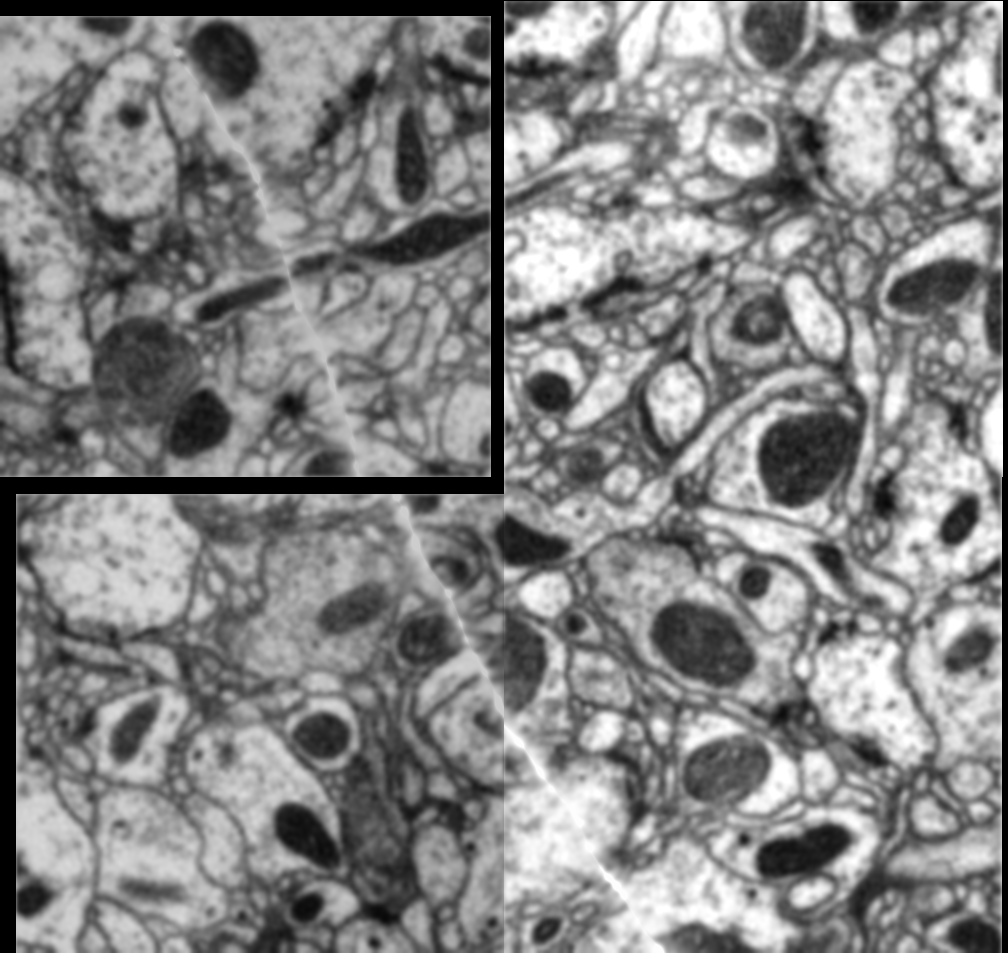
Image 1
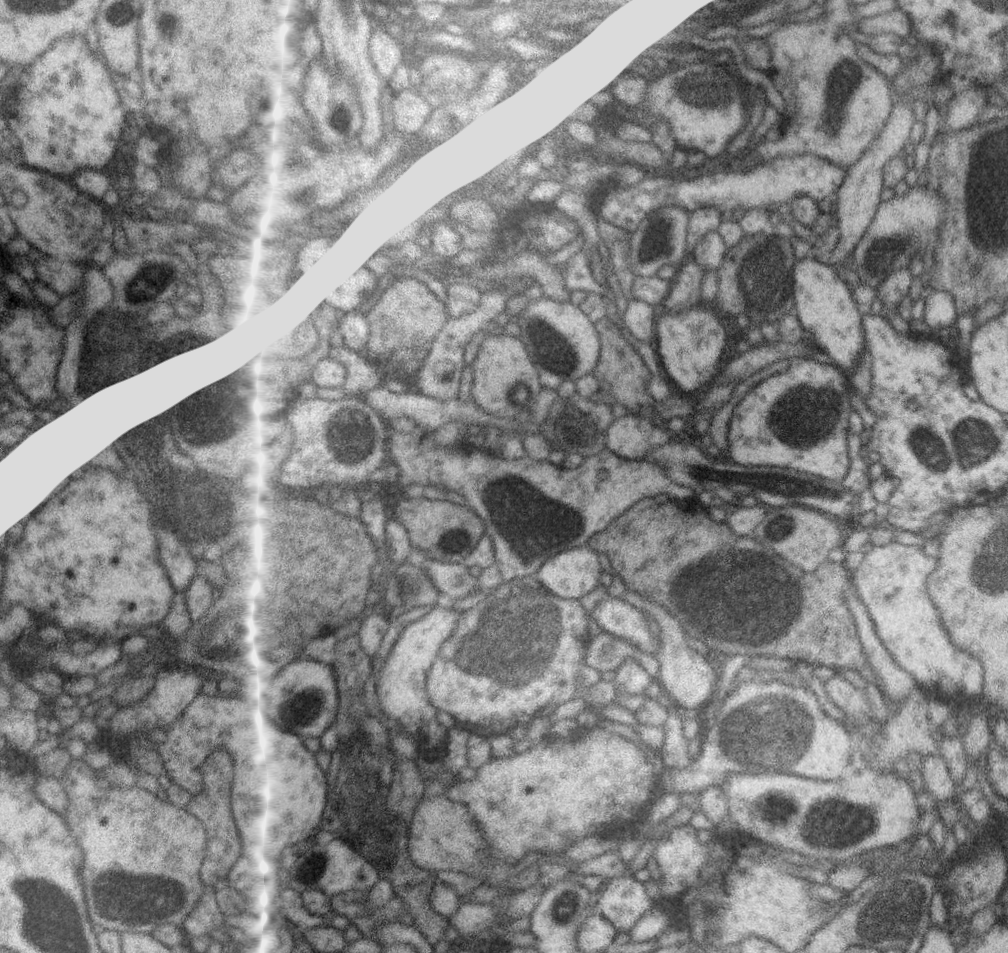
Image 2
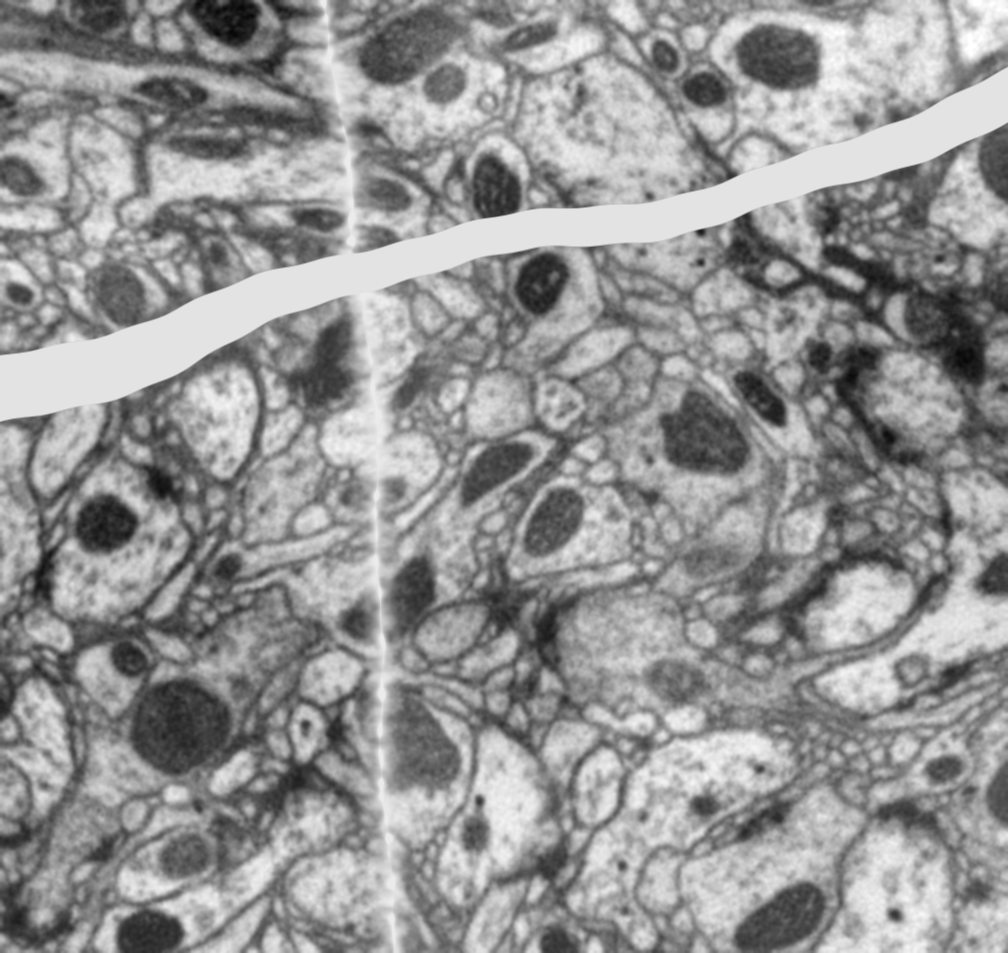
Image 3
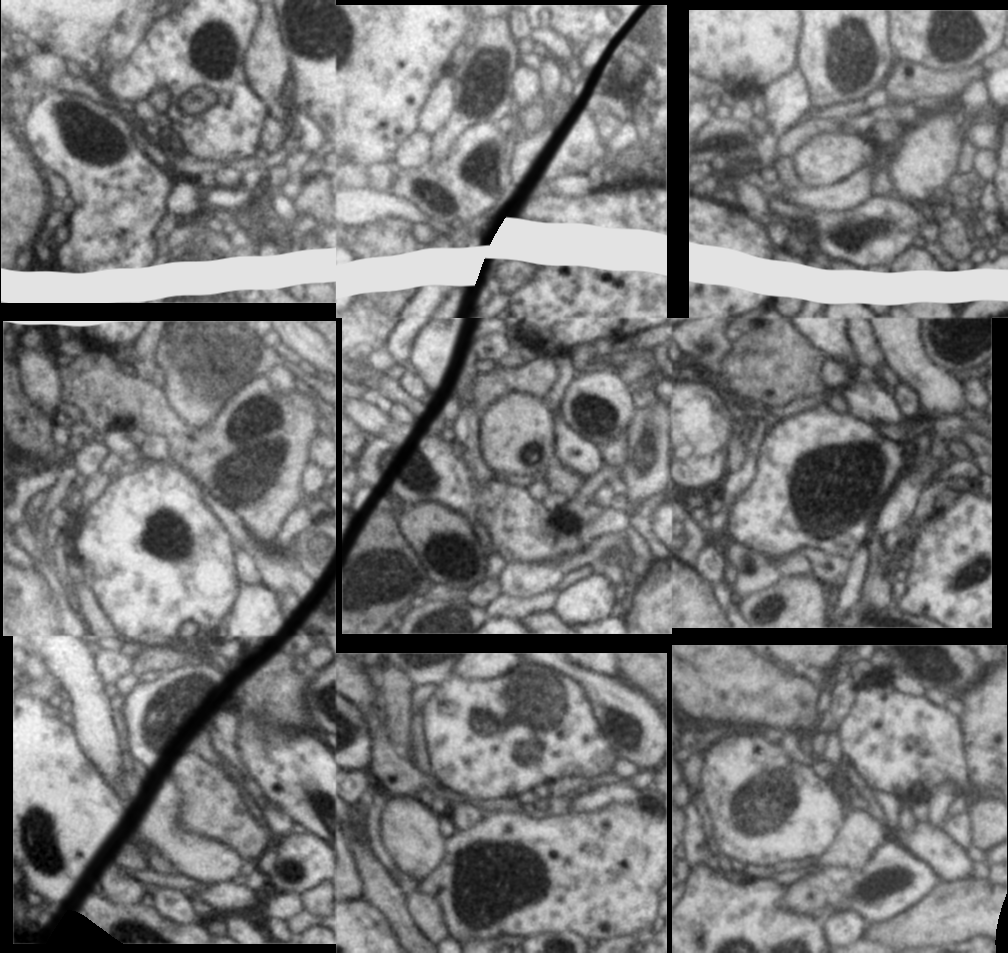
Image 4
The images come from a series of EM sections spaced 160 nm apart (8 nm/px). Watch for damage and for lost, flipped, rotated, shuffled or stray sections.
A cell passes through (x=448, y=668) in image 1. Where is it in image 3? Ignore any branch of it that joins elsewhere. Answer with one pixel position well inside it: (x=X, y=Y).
(x=509, y=819)

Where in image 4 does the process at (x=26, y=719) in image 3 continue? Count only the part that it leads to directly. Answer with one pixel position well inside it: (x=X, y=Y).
(x=899, y=743)

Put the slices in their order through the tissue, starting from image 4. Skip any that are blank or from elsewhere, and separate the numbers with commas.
4, 1, 2, 3

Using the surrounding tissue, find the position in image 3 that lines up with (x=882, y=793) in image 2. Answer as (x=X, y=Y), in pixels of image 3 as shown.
(x=99, y=909)

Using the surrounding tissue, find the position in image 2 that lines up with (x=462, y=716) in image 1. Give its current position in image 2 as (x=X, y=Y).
(x=448, y=667)

